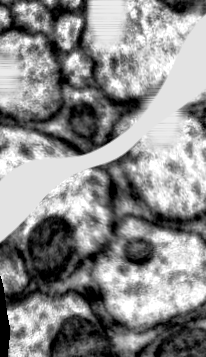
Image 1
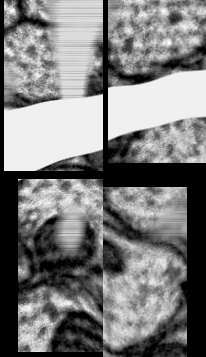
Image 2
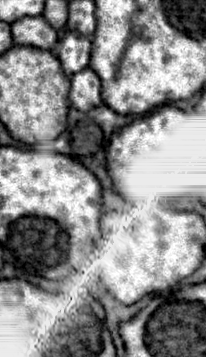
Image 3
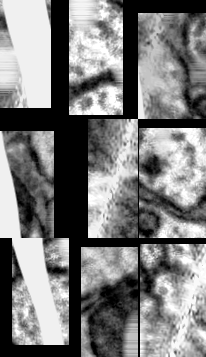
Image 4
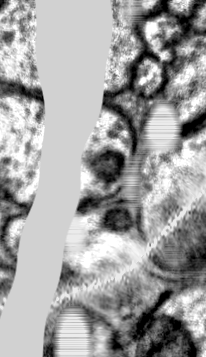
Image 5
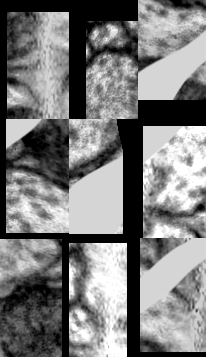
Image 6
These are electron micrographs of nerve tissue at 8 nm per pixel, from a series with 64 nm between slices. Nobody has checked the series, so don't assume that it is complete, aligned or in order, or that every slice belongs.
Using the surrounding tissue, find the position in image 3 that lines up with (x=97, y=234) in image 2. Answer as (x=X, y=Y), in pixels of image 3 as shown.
(x=70, y=234)

